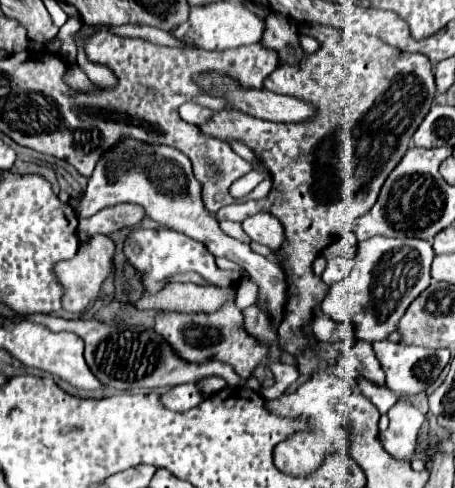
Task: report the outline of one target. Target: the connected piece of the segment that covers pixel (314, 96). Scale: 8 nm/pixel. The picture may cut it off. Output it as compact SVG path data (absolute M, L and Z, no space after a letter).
M321 26L319 28L319 44L321 48L313 54L307 56L307 60L303 60L303 64L299 64L299 68L291 68L289 64L281 64L275 68L275 72L271 72L267 78L265 78L265 88L267 90L273 90L277 94L287 94L287 96L293 96L293 98L299 98L299 100L307 100L311 104L315 104L315 120L307 120L307 124L275 124L275 122L267 122L267 120L259 120L259 118L253 118L249 114L243 114L243 112L237 112L237 110L217 110L203 126L199 126L199 130L211 138L219 138L223 142L229 142L229 140L239 140L243 142L245 146L249 146L253 150L253 154L261 160L261 164L273 174L273 188L269 192L269 196L265 200L249 200L246 202L235 202L229 204L227 208L221 208L215 216L217 220L233 220L233 222L243 222L247 216L253 216L257 212L269 212L273 216L279 218L279 222L283 224L285 228L285 244L281 246L281 254L285 256L285 270L287 270L287 276L289 276L289 302L287 302L287 308L285 308L285 318L283 322L279 324L279 346L281 350L289 352L289 354L297 354L305 348L311 346L311 338L303 332L303 326L311 322L313 318L313 308L317 304L321 304L325 292L327 292L327 284L313 274L311 270L311 262L333 242L337 240L345 230L349 230L349 226L353 224L355 218L367 214L377 196L379 196L379 190L383 186L383 182L387 180L387 176L391 174L391 170L395 168L395 164L399 164L399 160L405 156L407 148L409 148L409 140L411 136L415 134L415 128L419 128L419 124L423 122L423 116L427 116L431 104L433 104L433 98L435 98L435 80L433 80L433 72L431 72L431 62L427 56L423 54L411 54L411 52L399 52L397 48L391 48L389 44L381 42L379 38L373 38L373 36L365 36L365 34L343 34L341 30L335 30L335 28L327 28L327 26Z

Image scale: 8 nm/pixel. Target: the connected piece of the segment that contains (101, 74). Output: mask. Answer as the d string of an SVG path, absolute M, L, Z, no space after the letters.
M81 32L77 34L77 46L79 46L79 54L77 54L77 64L81 66L81 69L86 73L91 82L102 86L112 86L117 83L117 79L114 73L106 66L93 65L87 56L85 56L85 50L83 50L83 44L81 44Z

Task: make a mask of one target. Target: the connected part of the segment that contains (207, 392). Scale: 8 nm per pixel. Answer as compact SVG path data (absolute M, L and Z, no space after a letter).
M212 376L202 380L197 380L195 386L203 392L203 396L211 396L211 394L223 390L223 388L227 386L227 382L225 382L223 378Z

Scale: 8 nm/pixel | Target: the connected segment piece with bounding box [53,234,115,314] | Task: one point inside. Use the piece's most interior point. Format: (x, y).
(81, 277)

